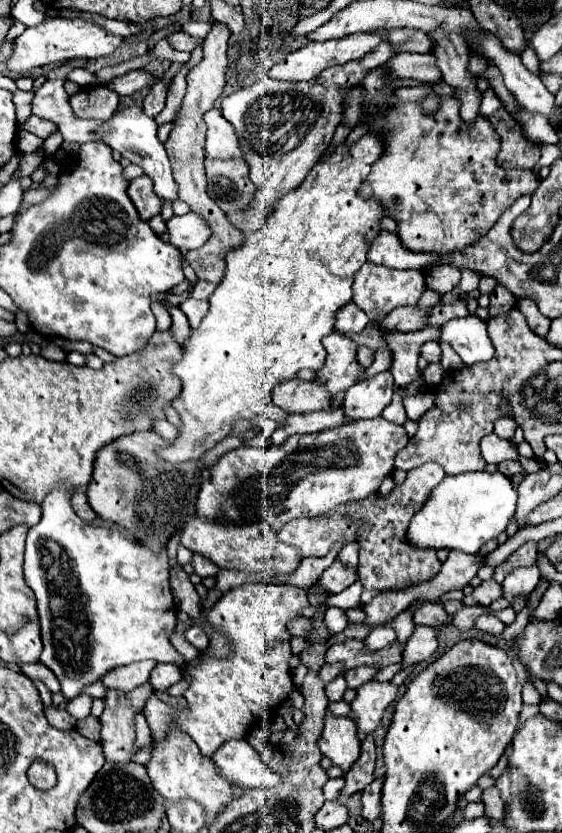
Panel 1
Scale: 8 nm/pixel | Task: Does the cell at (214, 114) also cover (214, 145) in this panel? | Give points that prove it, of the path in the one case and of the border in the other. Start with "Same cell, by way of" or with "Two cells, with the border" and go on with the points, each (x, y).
Same cell, by way of (220, 134)

